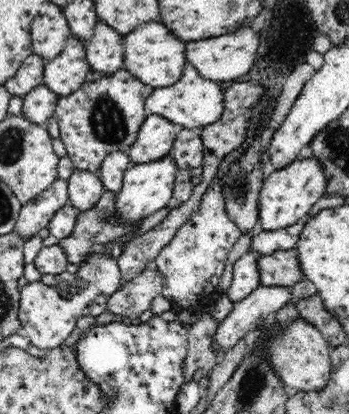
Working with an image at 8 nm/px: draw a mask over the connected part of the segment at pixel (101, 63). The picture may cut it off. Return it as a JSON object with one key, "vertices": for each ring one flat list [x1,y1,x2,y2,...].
{"vertices":[[98,22,91,40,85,43,87,62,93,72,112,76,124,68,124,36,105,22]]}

